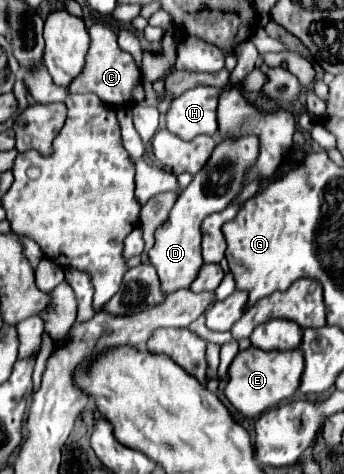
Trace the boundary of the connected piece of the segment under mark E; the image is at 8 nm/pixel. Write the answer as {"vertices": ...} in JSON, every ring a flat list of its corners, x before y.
{"vertices":[[255,346,239,352,229,366,229,382,225,386,225,396,233,404,237,412,247,418,261,416,261,412,281,404,291,398,301,382,303,374,303,352,301,350,285,350,285,352,263,352]]}

